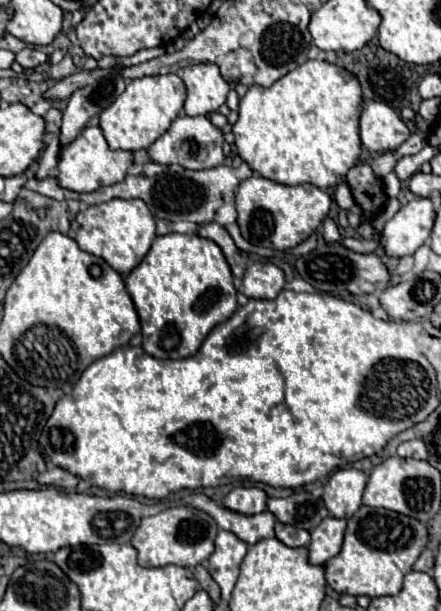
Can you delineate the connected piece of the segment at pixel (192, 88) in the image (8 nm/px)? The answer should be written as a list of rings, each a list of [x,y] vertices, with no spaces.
[[[214,63],[184,67],[180,69],[180,77],[186,85],[186,115],[208,115],[226,103],[230,85],[224,81]]]

